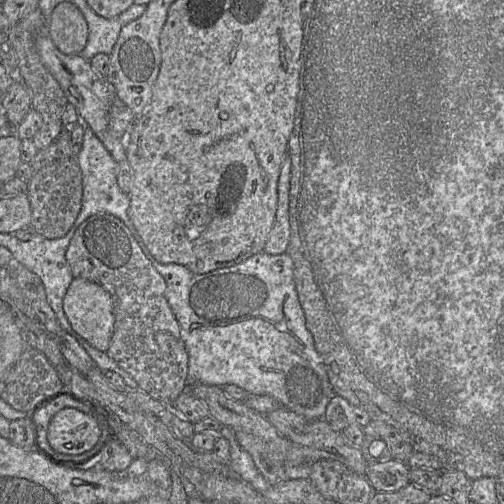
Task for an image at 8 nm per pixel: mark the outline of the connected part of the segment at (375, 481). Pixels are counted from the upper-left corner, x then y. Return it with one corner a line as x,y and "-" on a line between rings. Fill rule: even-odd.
391,459
368,463
366,477
375,491
393,492
410,483
409,471
407,463

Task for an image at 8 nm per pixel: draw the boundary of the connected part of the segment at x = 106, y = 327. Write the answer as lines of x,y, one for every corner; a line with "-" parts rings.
74,278
63,298
63,310
73,330
93,348
107,352
114,331
114,313
110,294
99,284

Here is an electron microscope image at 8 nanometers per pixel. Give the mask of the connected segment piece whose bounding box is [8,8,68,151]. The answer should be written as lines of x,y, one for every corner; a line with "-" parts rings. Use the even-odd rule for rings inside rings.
37,8
18,21
8,32
9,39
13,44
17,56
20,78
31,91
31,107
38,111
42,117
41,127
32,138
39,151
47,148
59,137
63,130
62,114
68,104
62,88
57,80
42,64
36,49
35,37
43,28
46,28
46,20
42,15
41,10

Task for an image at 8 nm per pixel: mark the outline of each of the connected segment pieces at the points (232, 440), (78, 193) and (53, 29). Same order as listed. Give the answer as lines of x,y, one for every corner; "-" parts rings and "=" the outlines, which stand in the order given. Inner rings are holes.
223,426
218,434
226,438
230,444
228,467
232,472
231,476
240,478
259,493
264,493
270,485
257,469
252,456
239,445
234,432
231,428
=
76,157
55,159
36,172
29,181
27,196
31,206
30,226
47,239
62,238
77,219
82,206
82,195
82,172
=
71,2
58,4
47,20
47,32
56,48
65,55
80,55
88,41
88,25

